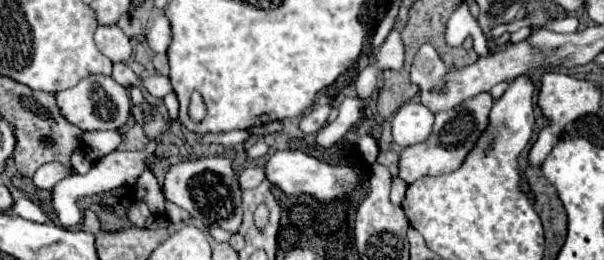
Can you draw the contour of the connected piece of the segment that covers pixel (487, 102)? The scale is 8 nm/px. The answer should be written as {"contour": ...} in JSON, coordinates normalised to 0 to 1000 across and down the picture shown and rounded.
{"contour":[[[795,354],[795,369],[781,369],[781,385],[768,385],[768,400],[742,423],[725,431],[719,500],[712,531],[699,554],[685,554],[669,569],[662,600],[662,685],[675,708],[692,692],[695,677],[728,677],[738,662],[752,662],[772,615],[775,585],[785,569],[788,538],[808,492],[808,431],[815,423],[818,377],[811,354]]]}

